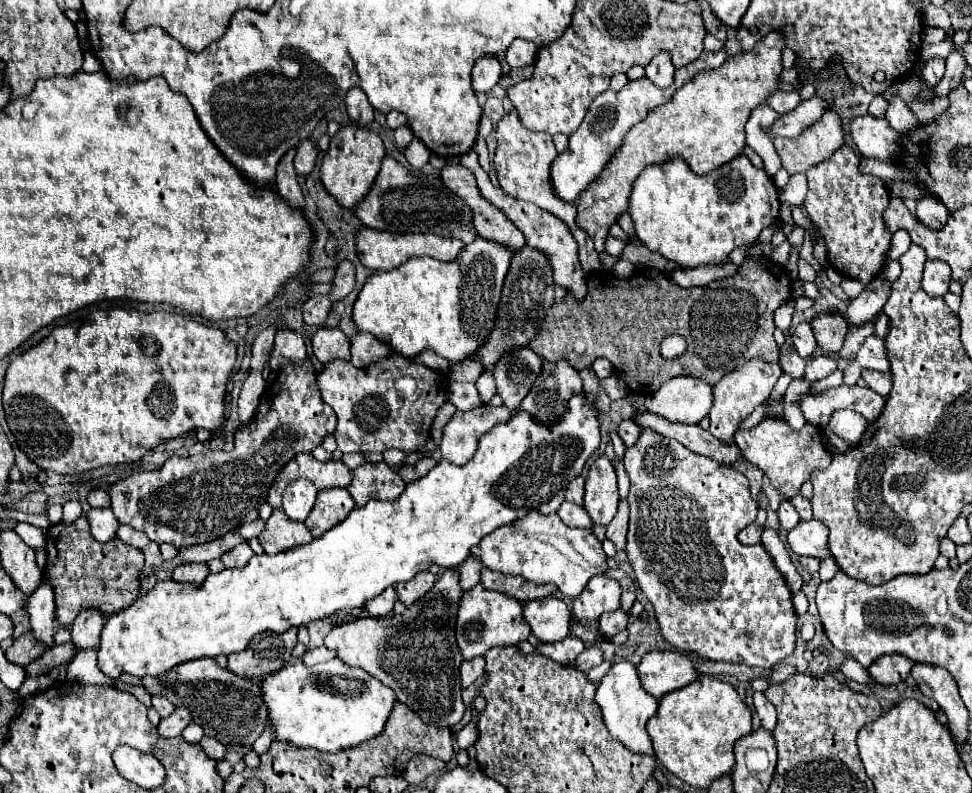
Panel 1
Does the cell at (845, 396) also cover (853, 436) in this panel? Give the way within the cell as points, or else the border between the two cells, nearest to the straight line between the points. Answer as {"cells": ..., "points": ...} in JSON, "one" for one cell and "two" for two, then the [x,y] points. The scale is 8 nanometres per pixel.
{"cells":"two","points":[[827,426],[833,414],[839,410],[857,411],[866,418],[868,423]]}

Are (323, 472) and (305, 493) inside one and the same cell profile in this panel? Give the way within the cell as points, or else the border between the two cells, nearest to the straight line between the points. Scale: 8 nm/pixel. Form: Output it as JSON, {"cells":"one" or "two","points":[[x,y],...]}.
{"cells":"two","points":[[281,508],[284,491],[292,481],[307,479],[312,481],[318,490]]}

